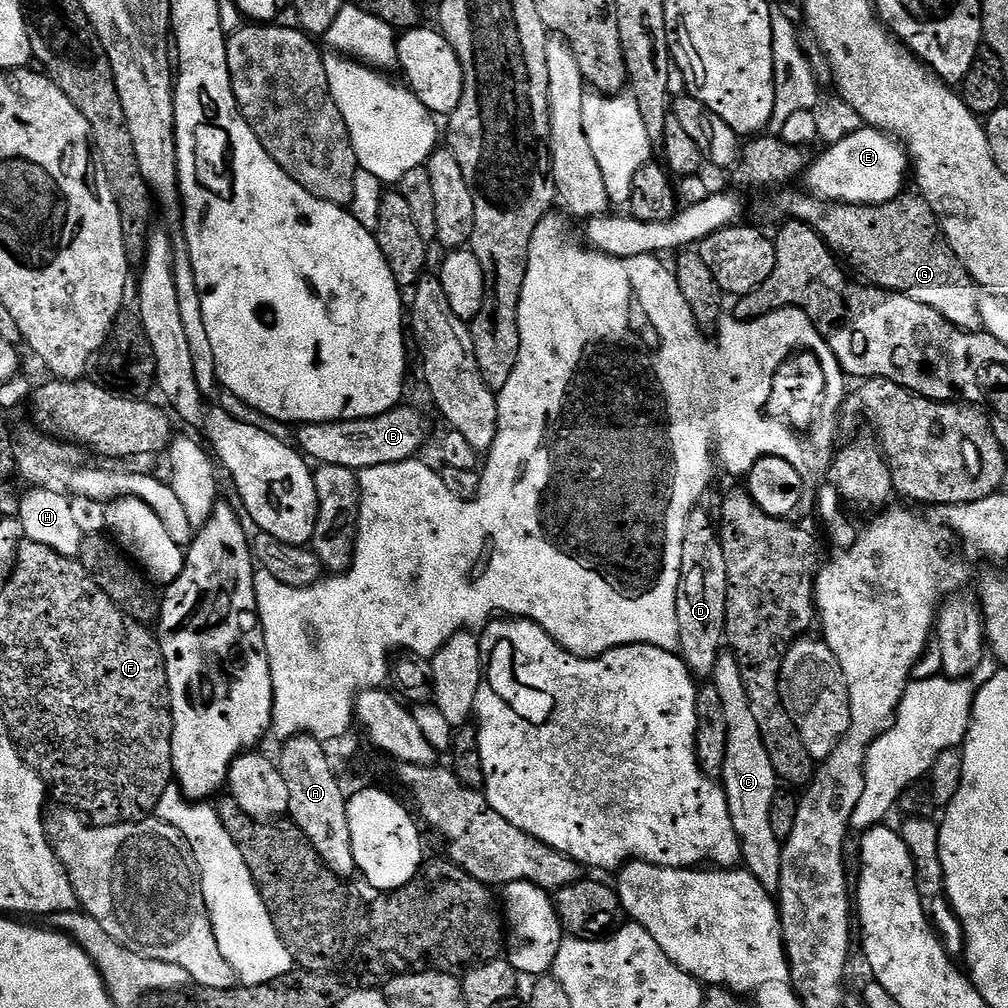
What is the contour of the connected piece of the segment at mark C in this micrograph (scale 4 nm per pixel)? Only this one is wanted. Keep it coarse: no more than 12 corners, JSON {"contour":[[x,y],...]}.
{"contour":[[736,657],[710,680],[726,726],[722,787],[742,864],[780,891],[778,777]]}

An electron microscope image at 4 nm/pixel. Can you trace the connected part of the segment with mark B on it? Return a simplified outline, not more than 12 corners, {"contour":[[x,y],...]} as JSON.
{"contour":[[397,406],[361,420],[305,424],[317,465],[353,470],[413,459],[424,416]]}

